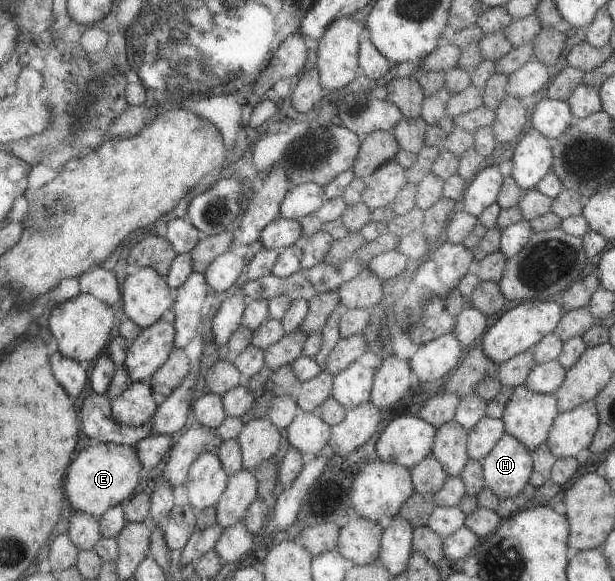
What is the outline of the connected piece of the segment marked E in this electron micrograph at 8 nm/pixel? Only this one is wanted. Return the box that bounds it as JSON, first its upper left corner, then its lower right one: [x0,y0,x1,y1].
[64,442,141,518]

